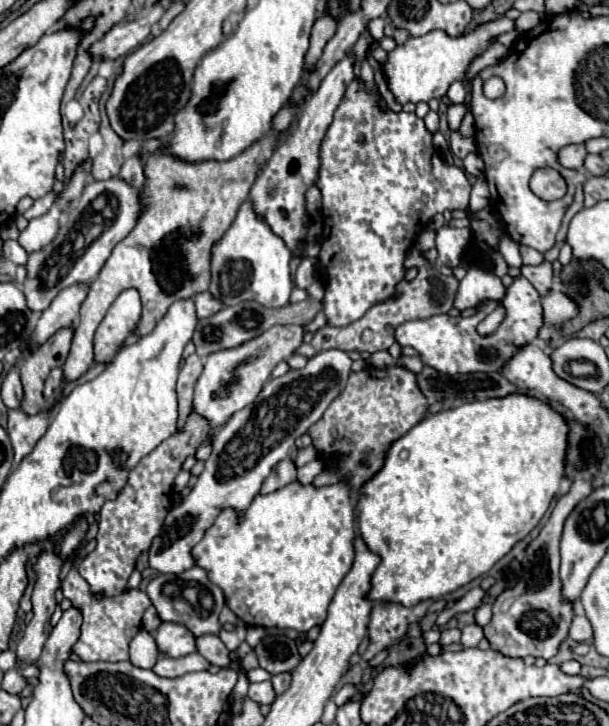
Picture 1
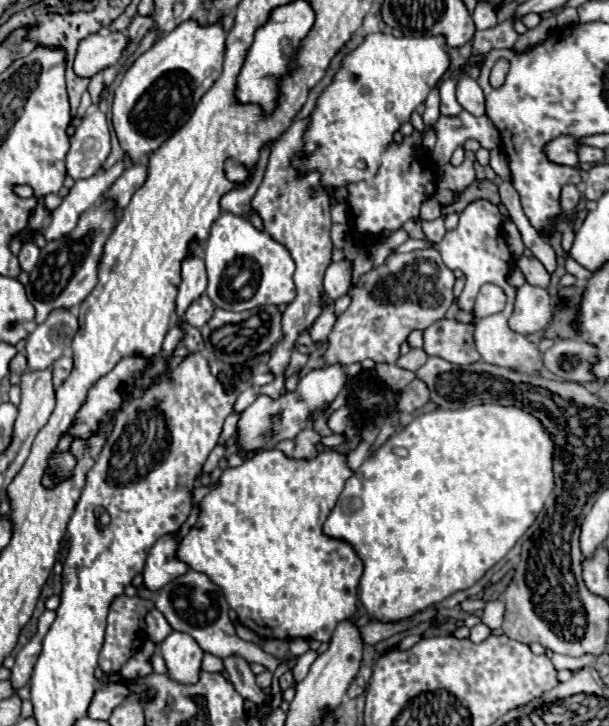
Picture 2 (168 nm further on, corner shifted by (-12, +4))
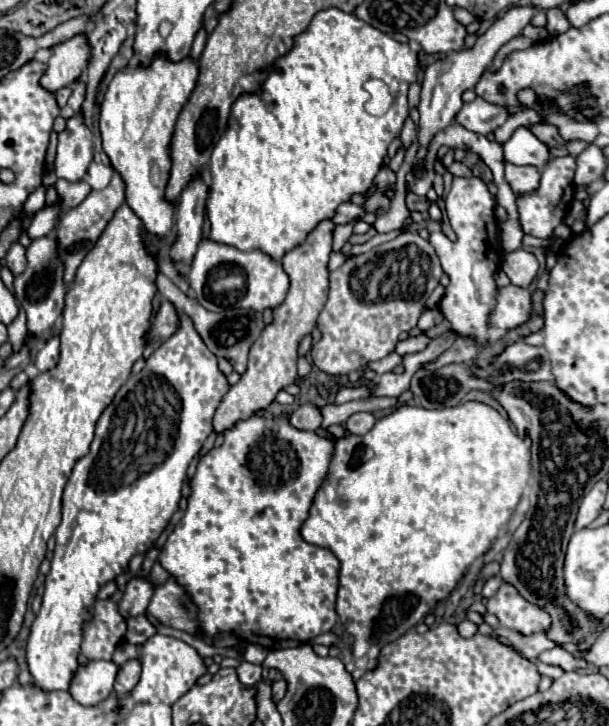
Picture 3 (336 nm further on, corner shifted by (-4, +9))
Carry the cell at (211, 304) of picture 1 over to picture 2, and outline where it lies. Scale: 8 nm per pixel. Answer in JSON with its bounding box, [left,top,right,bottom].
[184,294,214,328]

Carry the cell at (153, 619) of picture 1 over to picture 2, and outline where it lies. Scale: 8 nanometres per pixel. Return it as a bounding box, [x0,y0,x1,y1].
[146,608,170,644]

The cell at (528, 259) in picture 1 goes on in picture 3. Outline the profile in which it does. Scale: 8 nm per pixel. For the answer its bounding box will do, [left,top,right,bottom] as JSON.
[502,249,540,287]

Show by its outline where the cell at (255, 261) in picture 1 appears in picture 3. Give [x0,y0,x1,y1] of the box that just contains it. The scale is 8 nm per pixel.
[188,237,290,311]

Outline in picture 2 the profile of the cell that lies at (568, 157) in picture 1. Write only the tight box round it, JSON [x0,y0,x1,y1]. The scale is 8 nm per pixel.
[544,136,578,166]

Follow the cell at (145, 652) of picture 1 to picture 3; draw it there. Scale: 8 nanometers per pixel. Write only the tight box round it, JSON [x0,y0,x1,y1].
[68,661,118,705]

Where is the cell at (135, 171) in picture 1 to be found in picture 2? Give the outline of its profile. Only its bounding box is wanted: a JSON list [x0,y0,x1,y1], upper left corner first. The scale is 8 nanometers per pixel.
[108,164,148,210]

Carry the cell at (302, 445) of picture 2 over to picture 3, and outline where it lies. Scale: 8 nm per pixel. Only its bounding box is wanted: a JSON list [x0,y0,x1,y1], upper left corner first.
[290,405,322,431]

